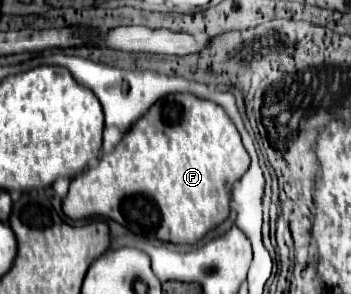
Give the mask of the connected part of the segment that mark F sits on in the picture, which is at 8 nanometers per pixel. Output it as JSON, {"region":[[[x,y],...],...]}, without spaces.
{"region":[[[176,93],[160,99],[140,121],[136,121],[116,149],[102,155],[94,169],[72,179],[70,191],[62,201],[62,211],[70,219],[102,215],[136,231],[136,235],[156,237],[174,245],[192,245],[228,219],[230,189],[248,167],[250,155],[226,111],[212,101],[188,93]]]}

